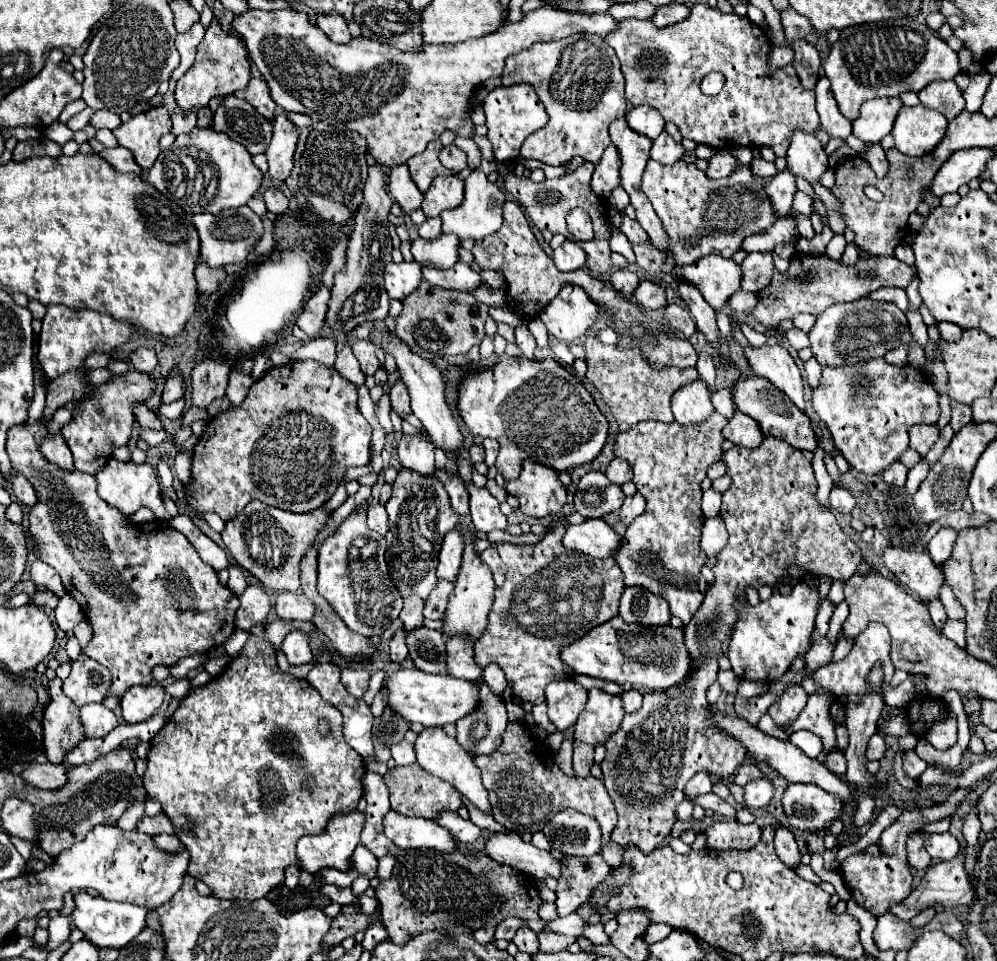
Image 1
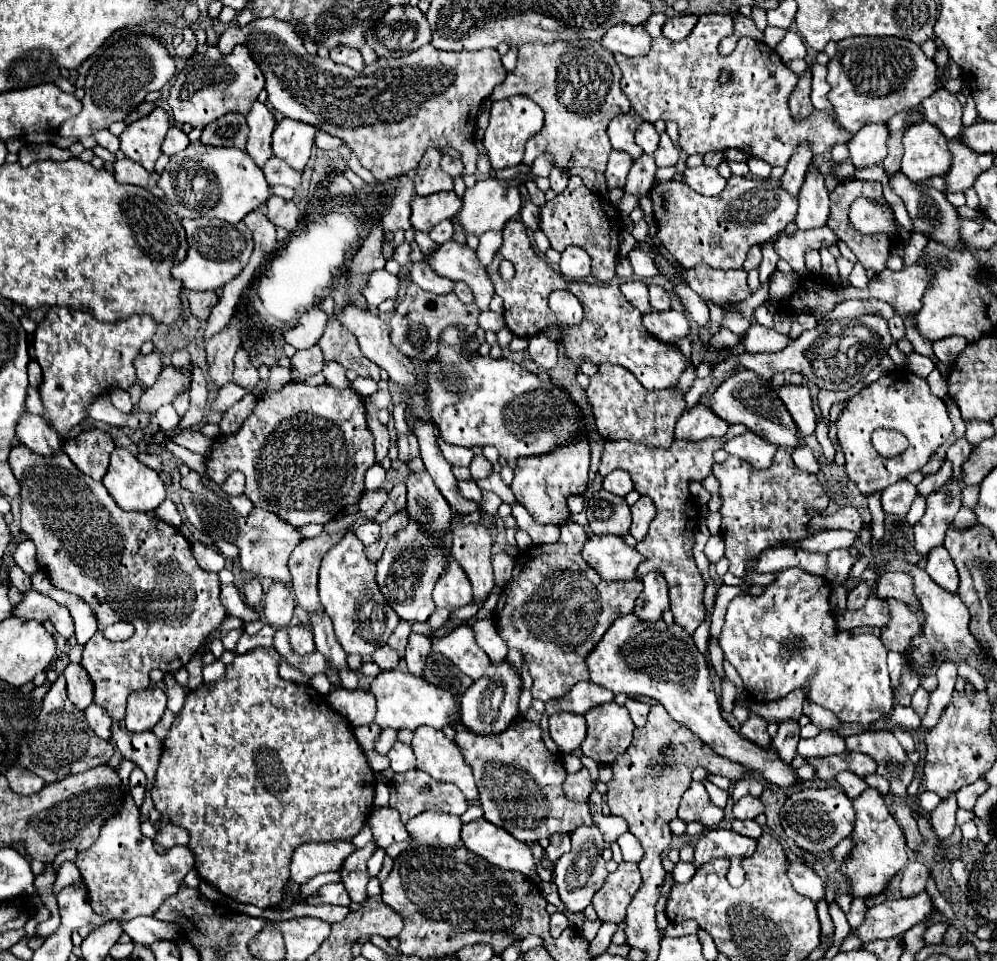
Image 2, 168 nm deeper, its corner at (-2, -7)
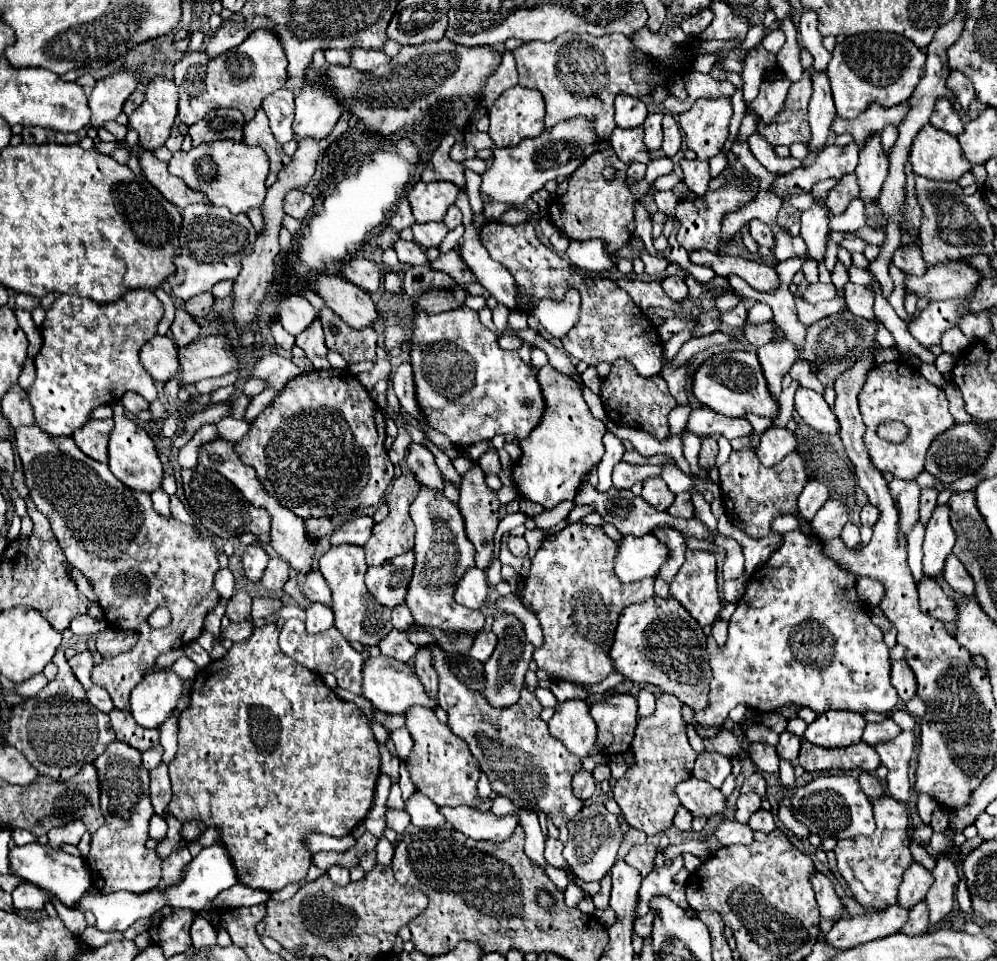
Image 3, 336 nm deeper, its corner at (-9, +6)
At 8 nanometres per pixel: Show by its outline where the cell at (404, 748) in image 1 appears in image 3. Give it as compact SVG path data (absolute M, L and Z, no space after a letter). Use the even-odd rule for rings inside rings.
M399 728L399 730L393 730L391 732L391 740L395 744L395 752L401 760L407 760L411 750L413 750L413 740L411 740L411 734L407 732L407 728Z

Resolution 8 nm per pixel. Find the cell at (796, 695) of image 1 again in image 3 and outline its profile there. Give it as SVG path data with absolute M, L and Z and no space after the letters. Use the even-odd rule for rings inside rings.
M789 730L781 732L779 744L777 744L777 752L779 752L781 758L785 758L785 760L789 760L789 762L797 760L799 748L801 748L801 738L799 738L799 736L795 736L795 734L789 732Z

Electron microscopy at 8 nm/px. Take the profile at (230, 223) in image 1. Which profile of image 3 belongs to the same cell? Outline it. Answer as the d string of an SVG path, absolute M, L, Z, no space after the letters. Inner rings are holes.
M191 204L183 210L183 226L179 232L181 256L175 258L177 272L169 276L173 294L189 300L201 292L211 290L221 280L235 280L241 270L241 260L251 254L257 234L247 214L231 214L227 208L209 204Z

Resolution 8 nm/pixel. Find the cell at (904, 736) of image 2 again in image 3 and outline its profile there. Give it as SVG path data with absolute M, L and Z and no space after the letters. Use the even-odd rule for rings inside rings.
M895 710L891 718L901 726L901 730L913 730L915 728L915 718L907 710Z

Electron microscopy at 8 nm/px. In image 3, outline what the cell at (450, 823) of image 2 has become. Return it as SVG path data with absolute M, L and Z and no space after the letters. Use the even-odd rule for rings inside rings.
M421 792L409 798L405 810L411 816L411 824L415 824L417 828L443 828L447 824L445 816L439 812L439 806Z

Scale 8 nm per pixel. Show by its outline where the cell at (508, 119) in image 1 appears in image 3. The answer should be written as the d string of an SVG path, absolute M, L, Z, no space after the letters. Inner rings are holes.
M513 86L513 88L505 90L499 96L499 100L489 108L489 120L491 120L489 136L493 138L495 146L501 146L501 148L517 146L521 140L535 138L545 130L543 118L545 118L545 100L543 100L541 92L529 90L525 86Z

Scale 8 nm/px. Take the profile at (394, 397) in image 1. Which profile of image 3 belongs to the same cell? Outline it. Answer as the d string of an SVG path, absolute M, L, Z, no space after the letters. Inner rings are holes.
M415 442L409 444L407 466L417 476L417 482L425 484L427 488L435 488L435 490L443 488L443 478L435 464L435 458L423 444L415 444Z

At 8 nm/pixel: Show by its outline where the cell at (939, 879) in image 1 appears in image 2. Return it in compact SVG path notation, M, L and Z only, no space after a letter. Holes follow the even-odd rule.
M918 893L914 897L890 897L882 903L868 907L864 921L854 935L858 935L860 943L888 939L906 933L914 925L922 923L924 917L932 911L932 899L928 893Z

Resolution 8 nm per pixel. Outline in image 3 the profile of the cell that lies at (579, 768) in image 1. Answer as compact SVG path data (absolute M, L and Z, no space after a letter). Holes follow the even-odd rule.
M581 768L575 776L573 776L573 792L577 798L581 800L589 800L595 792L595 780L593 774L587 772L585 768Z

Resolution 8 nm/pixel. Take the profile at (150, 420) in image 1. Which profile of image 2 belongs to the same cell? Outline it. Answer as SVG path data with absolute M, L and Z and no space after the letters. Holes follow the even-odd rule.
M182 431L182 433L174 433L172 435L172 441L176 445L182 445L194 453L200 453L204 457L210 455L210 445L214 443L210 437L202 435L200 431Z

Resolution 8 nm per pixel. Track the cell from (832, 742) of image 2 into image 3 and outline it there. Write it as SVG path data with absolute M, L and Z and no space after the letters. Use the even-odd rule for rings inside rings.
M823 712L809 724L803 738L815 746L845 748L861 742L865 720L859 712Z

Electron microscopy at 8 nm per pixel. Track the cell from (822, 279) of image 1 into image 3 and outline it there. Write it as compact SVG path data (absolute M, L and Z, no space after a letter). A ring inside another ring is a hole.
M941 262L929 266L923 276L905 274L905 292L925 300L945 300L973 292L979 280L981 276L965 262Z

